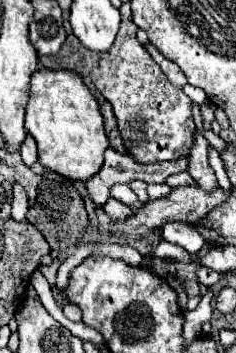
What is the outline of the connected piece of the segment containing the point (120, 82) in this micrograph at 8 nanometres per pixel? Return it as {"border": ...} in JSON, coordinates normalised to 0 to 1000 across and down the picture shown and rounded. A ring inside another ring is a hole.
{"border":[[[513,59],[470,144],[403,150],[369,144],[284,76],[284,110],[258,144],[216,161],[174,161],[165,173],[199,195],[292,195],[403,235],[428,269],[470,292],[530,416],[572,456],[657,462],[784,445],[835,377],[809,326],[809,280],[708,229],[631,144],[572,110],[572,88],[581,71],[564,59]]]}

